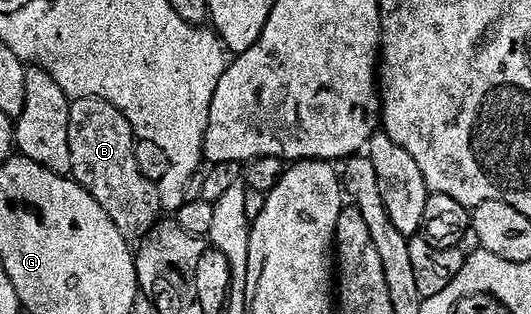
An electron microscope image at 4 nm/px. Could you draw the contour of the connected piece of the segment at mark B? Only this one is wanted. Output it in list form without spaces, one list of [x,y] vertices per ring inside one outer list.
[[[84,98],[71,103],[68,146],[72,150],[73,179],[104,206],[104,214],[112,218],[116,230],[120,230],[127,242],[145,240],[163,215],[157,183],[144,178],[140,166],[136,166],[135,143],[134,127],[116,106],[100,98]]]

